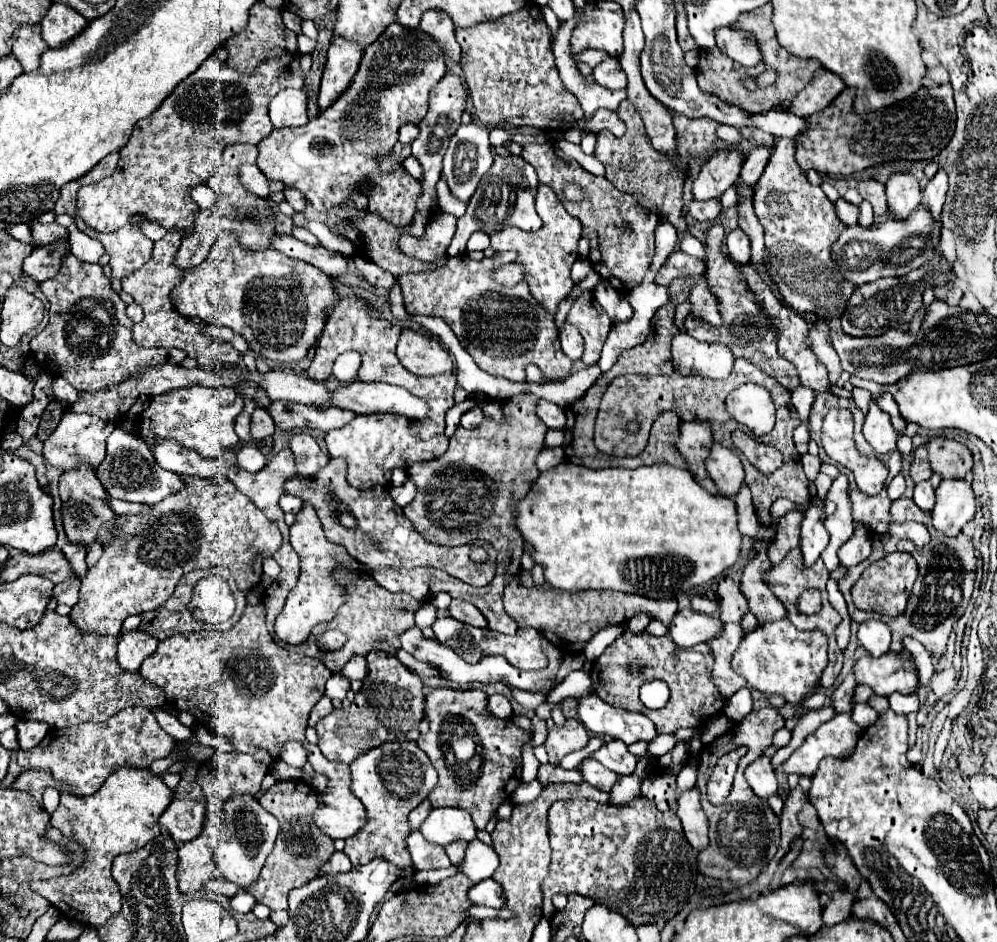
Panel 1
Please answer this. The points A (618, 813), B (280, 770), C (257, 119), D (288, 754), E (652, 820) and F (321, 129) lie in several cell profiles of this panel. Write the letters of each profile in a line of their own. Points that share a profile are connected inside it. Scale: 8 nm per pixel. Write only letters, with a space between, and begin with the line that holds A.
A E
B
C
D
F

